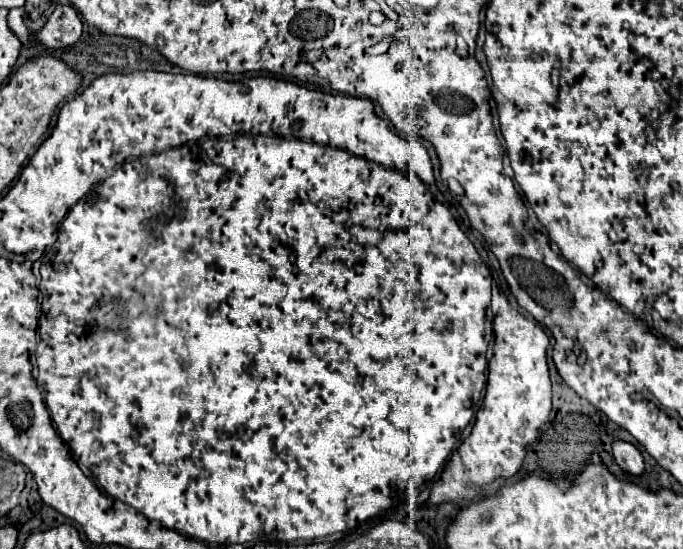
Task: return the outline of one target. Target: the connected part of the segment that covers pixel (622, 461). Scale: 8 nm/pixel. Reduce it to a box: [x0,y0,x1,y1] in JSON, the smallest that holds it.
[612,440,644,476]

